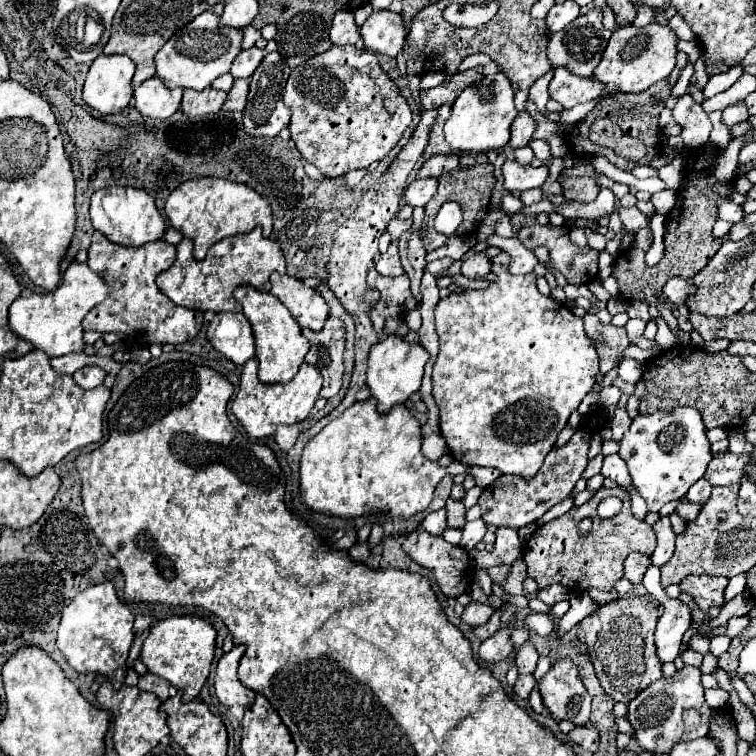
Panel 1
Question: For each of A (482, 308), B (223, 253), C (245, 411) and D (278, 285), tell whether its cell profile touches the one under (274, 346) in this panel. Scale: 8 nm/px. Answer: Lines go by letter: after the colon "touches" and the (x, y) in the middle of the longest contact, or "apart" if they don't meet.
A: apart
B: touches (251, 286)
C: touches (277, 382)
D: touches (287, 308)

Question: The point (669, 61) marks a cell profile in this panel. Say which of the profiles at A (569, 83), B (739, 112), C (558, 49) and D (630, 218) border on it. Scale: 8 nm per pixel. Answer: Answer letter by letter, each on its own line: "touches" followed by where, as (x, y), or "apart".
A: touches (601, 81)
B: apart
C: touches (602, 54)
D: apart

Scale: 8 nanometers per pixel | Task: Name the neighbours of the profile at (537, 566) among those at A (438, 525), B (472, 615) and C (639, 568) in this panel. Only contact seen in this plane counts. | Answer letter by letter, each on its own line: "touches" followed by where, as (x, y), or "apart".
A: apart
B: apart
C: touches (629, 554)

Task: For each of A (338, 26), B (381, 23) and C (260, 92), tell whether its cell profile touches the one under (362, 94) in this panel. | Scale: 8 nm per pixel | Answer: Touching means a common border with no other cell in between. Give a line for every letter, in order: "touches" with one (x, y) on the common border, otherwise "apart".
A: touches (343, 44)
B: touches (369, 50)
C: touches (283, 101)

